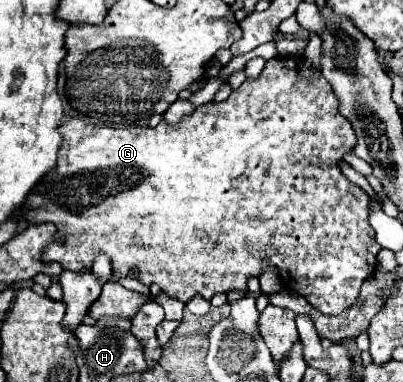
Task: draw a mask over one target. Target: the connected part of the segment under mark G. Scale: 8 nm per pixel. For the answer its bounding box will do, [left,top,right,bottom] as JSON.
[18,56,382,316]

